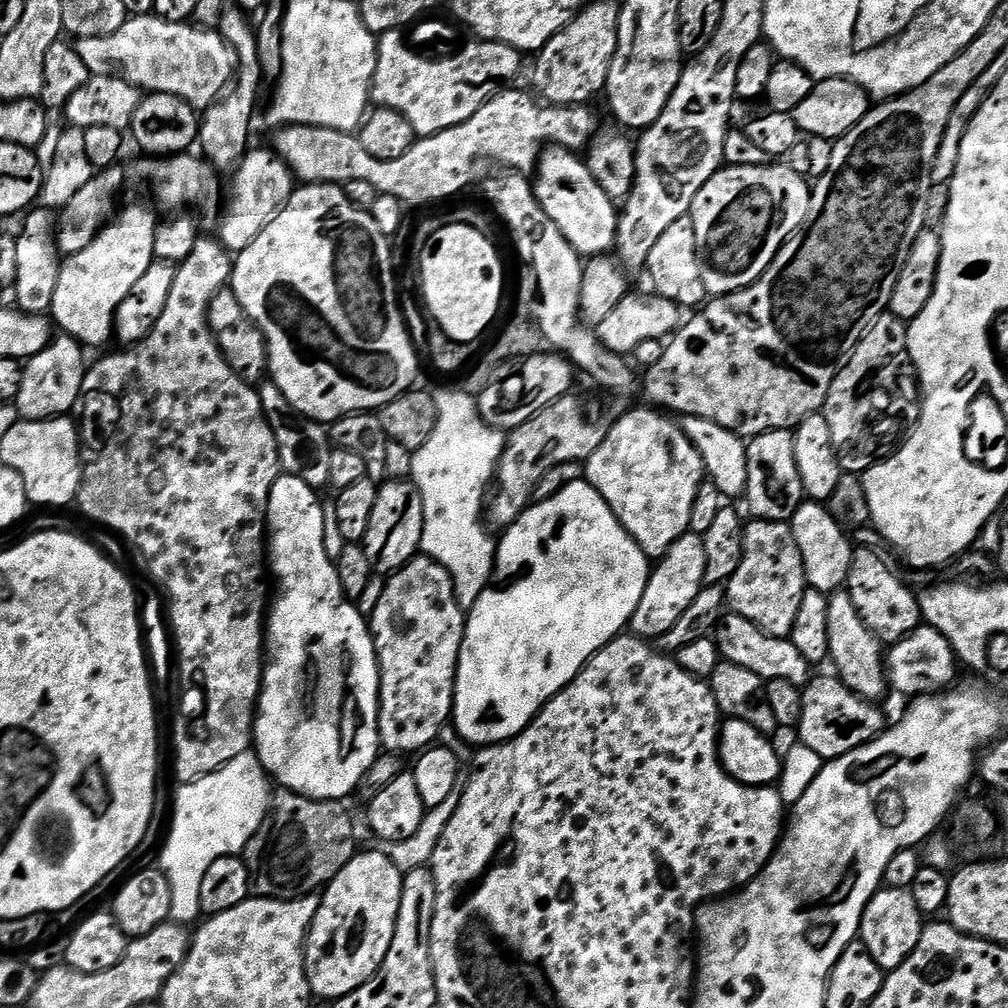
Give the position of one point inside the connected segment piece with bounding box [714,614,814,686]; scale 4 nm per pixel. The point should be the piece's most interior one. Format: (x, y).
(740, 643)

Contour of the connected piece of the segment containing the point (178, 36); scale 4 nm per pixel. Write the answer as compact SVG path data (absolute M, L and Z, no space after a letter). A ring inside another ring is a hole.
M155 14L133 16L120 29L114 30L114 34L106 34L102 38L79 38L74 47L78 58L86 62L86 70L92 76L122 78L145 93L174 94L197 110L210 107L219 96L224 95L236 73L236 55L231 46L220 37L219 31L205 30L188 22L166 22Z

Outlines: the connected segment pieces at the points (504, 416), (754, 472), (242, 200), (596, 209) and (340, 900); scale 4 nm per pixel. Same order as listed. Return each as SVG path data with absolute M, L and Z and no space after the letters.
M537 354L523 361L520 371L502 382L490 386L490 390L486 390L478 397L480 417L489 426L501 430L511 430L522 426L522 422L534 418L534 414L538 414L558 398L569 395L573 391L572 372L574 373L574 365L572 361L559 354L544 355Z
M789 429L770 430L747 441L746 466L748 491L746 501L751 515L757 520L791 521L800 505L805 503L802 474L798 474L798 461L794 458L794 435Z
M253 147L234 172L236 177L232 180L232 193L228 196L228 205L224 208L218 231L220 243L233 254L246 250L246 246L250 246L250 242L254 242L254 238L266 230L266 226L279 214L294 191L292 171L275 152L264 148Z
M555 146L545 148L540 153L540 162L534 173L534 191L548 217L556 223L558 230L562 230L566 242L570 242L581 257L602 256L613 251L616 243L617 205L608 197L606 190L594 182L594 174L590 174L587 163L577 153Z
M376 850L376 852L357 851L352 860L346 862L346 866L342 866L342 870L338 870L336 877L329 882L327 888L323 889L320 896L318 914L314 914L312 925L308 927L308 939L304 942L304 969L306 970L306 978L308 979L308 985L310 986L313 997L319 998L321 996L322 999L329 1000L329 1002L341 1000L346 994L358 990L358 986L365 984L379 970L386 958L386 954L390 950L390 942L394 942L394 930L398 922L398 906L402 906L403 885L404 873L398 870L398 866L394 866L394 862L390 862L390 858L386 858L383 850Z

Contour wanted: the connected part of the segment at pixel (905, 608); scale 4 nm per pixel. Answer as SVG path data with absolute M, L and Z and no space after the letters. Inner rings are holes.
M857 547L852 553L850 574L846 590L854 602L854 610L866 622L866 626L885 645L896 644L906 638L915 628L921 627L920 602L917 593L911 592L898 577L892 573L892 568L880 557L881 553L874 548Z

